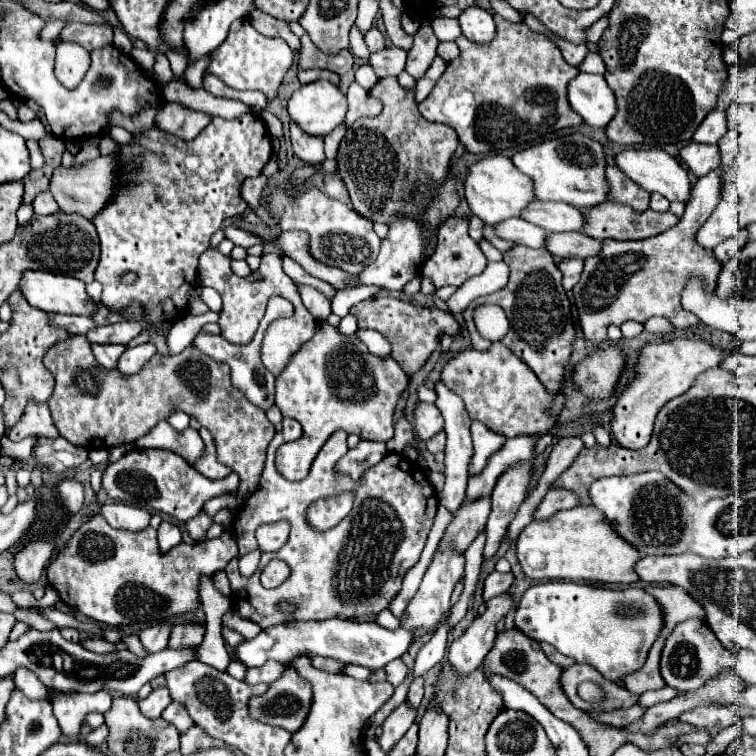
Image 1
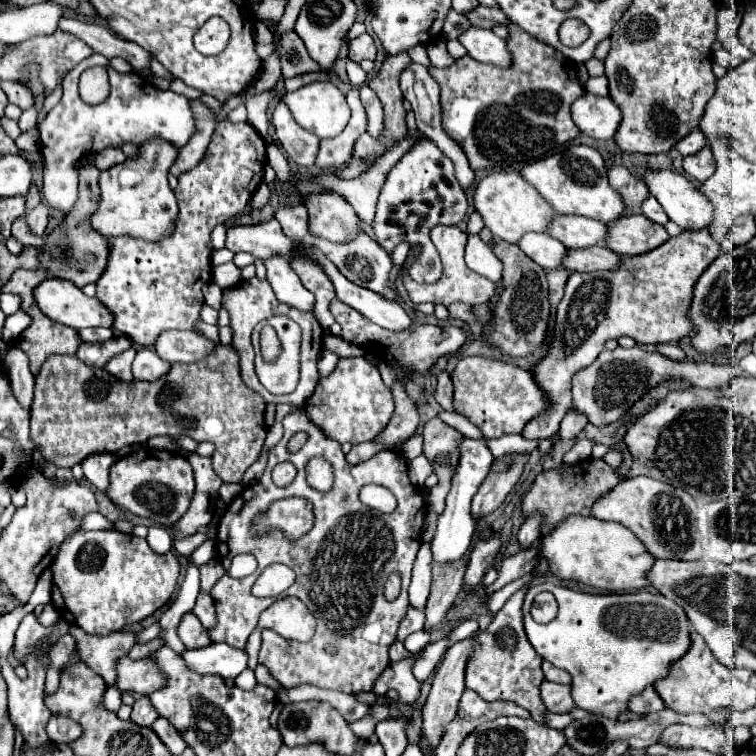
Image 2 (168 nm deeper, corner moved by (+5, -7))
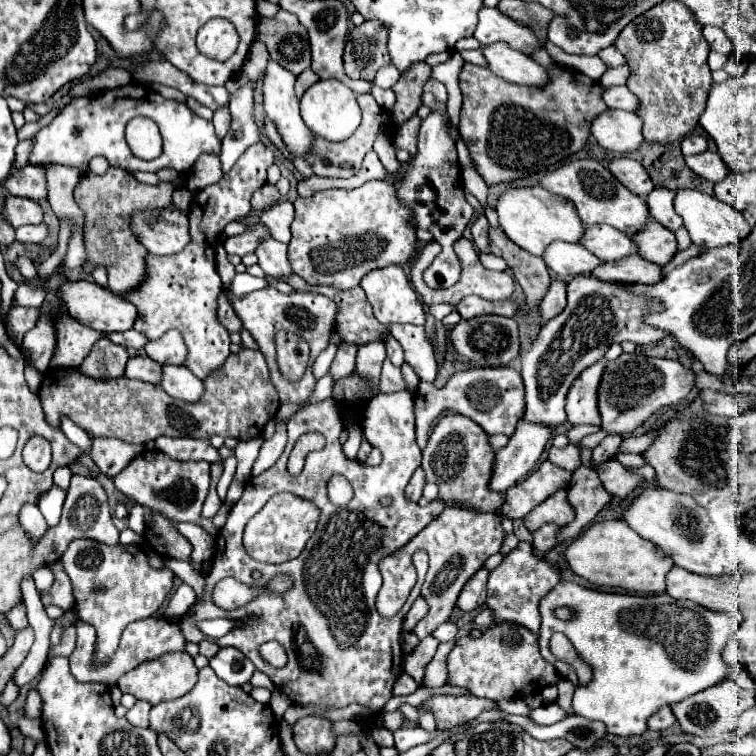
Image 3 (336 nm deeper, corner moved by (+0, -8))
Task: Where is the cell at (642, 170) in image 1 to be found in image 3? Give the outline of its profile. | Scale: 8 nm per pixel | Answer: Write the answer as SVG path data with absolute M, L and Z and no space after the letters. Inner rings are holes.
M677 190L675 210L683 218L683 226L689 230L693 244L697 244L701 248L719 248L719 246L729 246L729 244L741 244L751 232L751 226L747 224L747 220L743 218L741 212L737 212L729 204L717 200L715 196L703 194L699 190Z

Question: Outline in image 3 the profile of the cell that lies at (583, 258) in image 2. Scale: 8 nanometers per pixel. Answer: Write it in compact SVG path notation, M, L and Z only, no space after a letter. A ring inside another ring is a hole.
M639 254L627 256L627 260L619 262L603 262L601 268L593 272L599 280L619 282L619 284L657 284L663 280L661 266L641 258Z

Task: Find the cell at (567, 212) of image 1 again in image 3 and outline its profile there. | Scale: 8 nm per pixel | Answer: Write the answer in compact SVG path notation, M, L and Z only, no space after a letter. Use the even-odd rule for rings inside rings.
M599 224L595 228L587 226L581 244L585 248L589 248L595 256L599 256L599 260L603 260L603 262L621 260L621 258L627 258L637 252L637 246L631 236L611 228L607 224Z

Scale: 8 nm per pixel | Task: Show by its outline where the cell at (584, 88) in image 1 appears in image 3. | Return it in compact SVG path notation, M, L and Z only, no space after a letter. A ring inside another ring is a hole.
M607 110L599 114L591 124L591 134L601 148L619 154L629 154L643 142L641 118L627 110Z

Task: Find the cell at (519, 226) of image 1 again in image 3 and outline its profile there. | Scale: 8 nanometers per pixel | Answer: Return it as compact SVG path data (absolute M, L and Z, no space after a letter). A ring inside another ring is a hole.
M561 240L551 244L551 248L547 248L543 260L561 278L591 274L593 268L601 264L601 260L581 244L567 244Z

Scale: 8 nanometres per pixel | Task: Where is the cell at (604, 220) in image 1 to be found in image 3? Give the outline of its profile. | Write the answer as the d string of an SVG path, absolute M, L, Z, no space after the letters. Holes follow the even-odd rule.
M651 220L651 224L647 224L647 228L639 232L639 236L633 236L633 240L635 244L639 244L639 254L659 266L669 264L671 256L675 256L677 252L675 234L655 220Z

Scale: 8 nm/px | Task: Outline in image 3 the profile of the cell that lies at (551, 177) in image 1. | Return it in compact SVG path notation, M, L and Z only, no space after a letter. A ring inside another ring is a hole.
M571 160L565 166L557 168L555 172L547 174L541 180L541 186L553 194L565 196L569 198L579 212L579 218L585 226L593 226L593 224L609 224L629 236L637 234L639 230L645 228L645 224L649 222L649 208L645 204L645 200L633 192L629 192L619 180L615 180L615 176L601 166L595 160Z

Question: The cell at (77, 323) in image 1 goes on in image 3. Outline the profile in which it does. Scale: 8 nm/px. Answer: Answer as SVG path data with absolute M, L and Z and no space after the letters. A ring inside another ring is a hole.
M127 330L127 332L113 332L113 334L105 334L107 338L111 338L115 344L121 344L121 346L131 346L135 350L143 348L149 340L147 336L143 336L141 332L135 332L135 330Z

